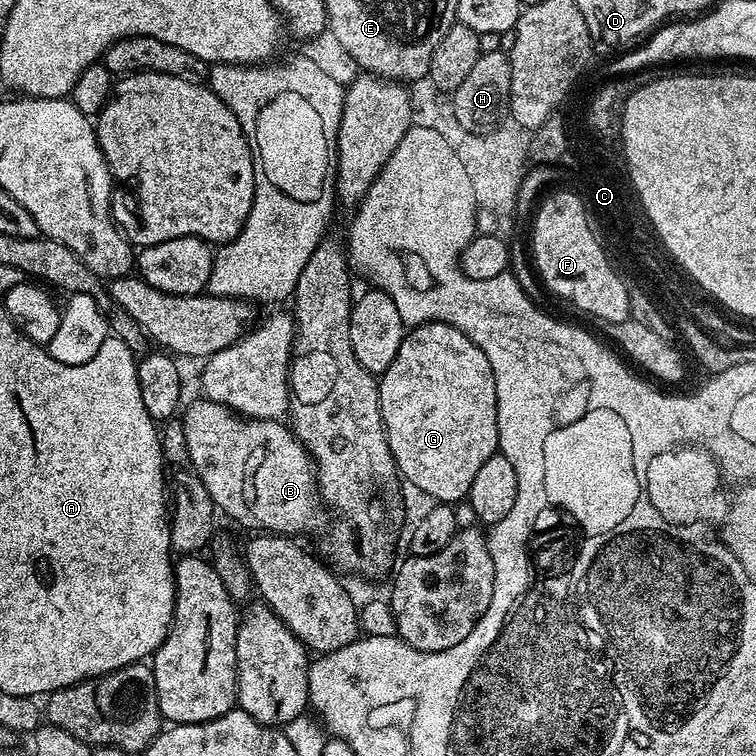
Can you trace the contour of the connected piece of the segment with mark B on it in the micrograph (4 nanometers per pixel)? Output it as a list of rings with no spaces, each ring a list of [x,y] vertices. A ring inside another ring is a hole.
[[[207,398],[201,399],[201,401],[202,401],[201,404],[192,404],[189,406],[188,409],[186,409],[187,407],[185,407],[183,409],[183,412],[185,411],[184,412],[184,444],[186,447],[188,447],[189,458],[192,459],[194,463],[201,464],[201,468],[198,469],[198,475],[199,475],[200,479],[203,480],[205,484],[207,484],[208,489],[210,490],[210,498],[213,500],[213,502],[216,503],[217,509],[219,509],[219,511],[221,513],[223,513],[223,515],[225,512],[225,514],[228,515],[230,519],[237,520],[237,522],[240,523],[242,527],[256,528],[256,529],[252,529],[252,530],[259,530],[261,533],[264,533],[264,534],[279,534],[282,536],[295,537],[297,535],[296,532],[302,531],[303,528],[314,527],[315,524],[318,523],[320,520],[320,508],[322,509],[322,497],[320,495],[320,490],[319,490],[319,487],[316,482],[316,474],[314,471],[312,457],[309,456],[307,450],[305,450],[305,448],[303,448],[303,446],[300,445],[300,441],[297,440],[296,435],[294,433],[292,433],[291,427],[289,427],[289,425],[287,423],[281,422],[279,419],[257,420],[257,421],[255,421],[255,423],[253,423],[253,421],[251,421],[247,418],[241,418],[239,415],[237,415],[237,413],[233,412],[232,409],[227,408],[225,406],[225,404],[216,404],[212,400],[209,400]]]

